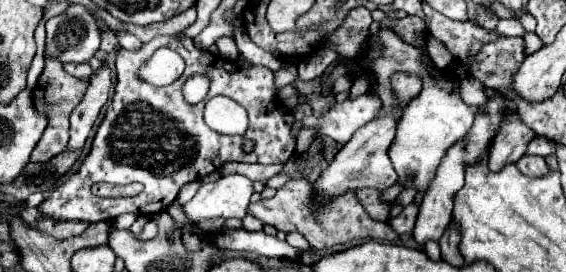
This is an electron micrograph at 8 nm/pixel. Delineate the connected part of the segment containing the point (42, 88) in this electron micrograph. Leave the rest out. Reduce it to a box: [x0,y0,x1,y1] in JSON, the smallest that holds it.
[30,58,88,162]

